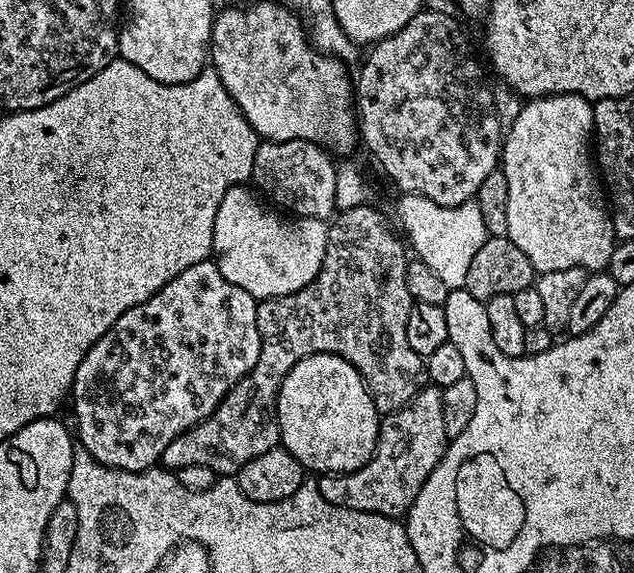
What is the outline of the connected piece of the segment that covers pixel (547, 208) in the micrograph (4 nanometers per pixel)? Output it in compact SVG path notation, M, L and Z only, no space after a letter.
M547 94L545 98L531 98L525 105L505 131L500 155L500 169L508 180L506 237L532 260L538 274L577 266L588 272L605 271L616 245L616 235L608 198L596 177L596 162L592 157L594 107L591 99L578 94Z

